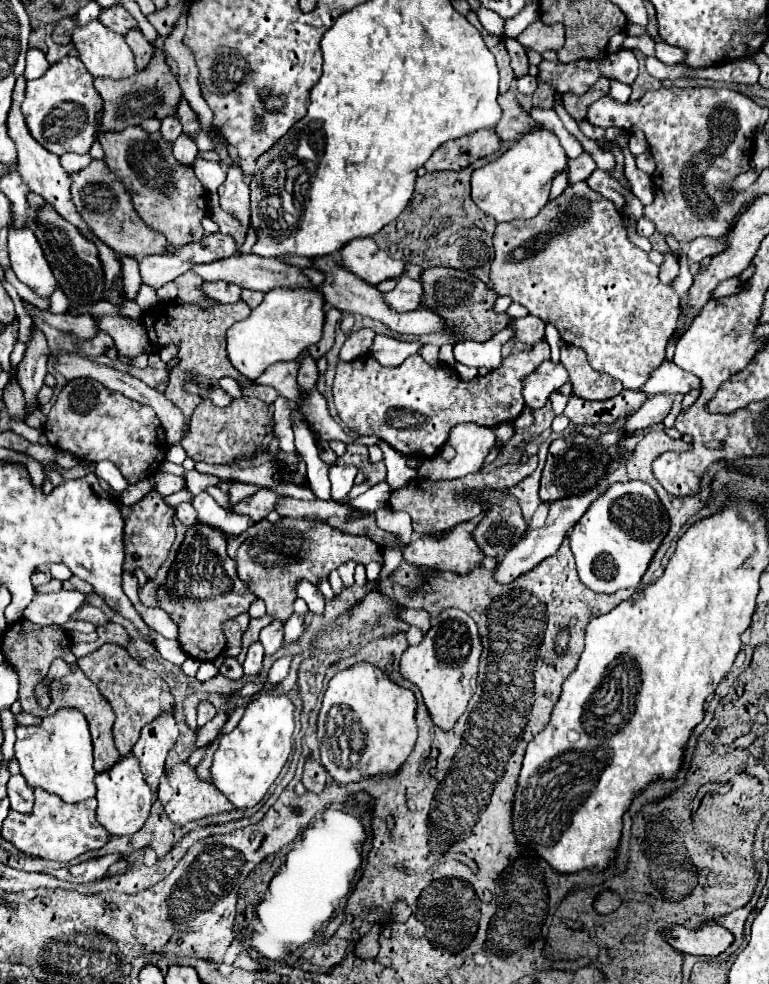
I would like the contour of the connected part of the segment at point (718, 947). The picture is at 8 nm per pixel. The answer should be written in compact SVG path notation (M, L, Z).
M678 924L662 930L660 934L678 952L698 954L698 956L718 956L734 940L734 936L718 924L704 924L700 928L684 928Z

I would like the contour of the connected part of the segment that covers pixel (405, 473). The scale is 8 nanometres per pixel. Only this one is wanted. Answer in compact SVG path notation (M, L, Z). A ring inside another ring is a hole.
M378 442L378 446L380 446L380 450L384 452L384 464L386 464L386 468L388 468L388 478L386 478L386 482L388 482L388 486L392 488L392 490L396 490L396 488L404 488L404 484L408 484L410 480L414 480L418 474L416 474L416 470L412 470L412 468L408 468L406 466L406 456L400 456L400 452L396 452L396 450L392 450L386 442Z

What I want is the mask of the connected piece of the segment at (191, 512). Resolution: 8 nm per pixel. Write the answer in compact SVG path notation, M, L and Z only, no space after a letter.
M188 502L178 504L178 506L176 506L176 518L178 518L184 526L192 526L192 524L196 524L196 510L194 510L192 504L188 504Z

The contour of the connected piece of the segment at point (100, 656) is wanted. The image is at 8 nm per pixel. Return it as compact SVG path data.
M104 644L94 654L78 658L77 666L84 674L90 674L90 680L98 686L100 694L112 704L116 722L114 722L114 740L120 754L128 754L138 736L140 730L152 722L162 710L172 712L172 694L168 684L162 680L162 676L154 670L146 670L136 658L132 658L124 648L116 644Z

